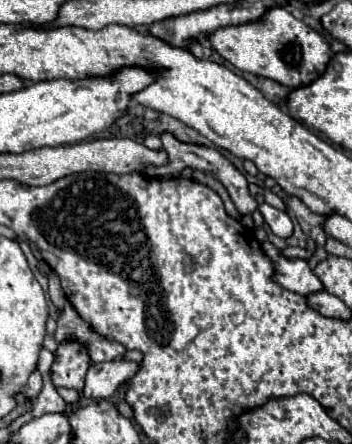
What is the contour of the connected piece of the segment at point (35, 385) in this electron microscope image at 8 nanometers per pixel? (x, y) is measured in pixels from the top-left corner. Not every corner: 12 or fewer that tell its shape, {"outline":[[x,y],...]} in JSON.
{"outline":[[33,371],[25,387],[25,396],[37,398],[43,387],[42,376]]}

